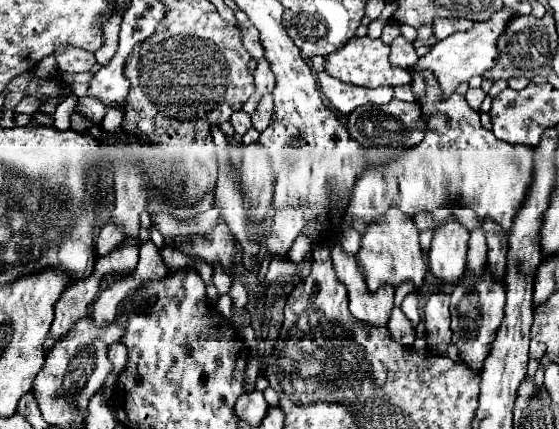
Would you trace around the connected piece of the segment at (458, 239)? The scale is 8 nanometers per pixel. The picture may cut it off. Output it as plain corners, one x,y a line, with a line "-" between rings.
456,220
434,230
432,246
428,252
430,272
444,282
456,282
466,270
466,252
468,252
470,232

